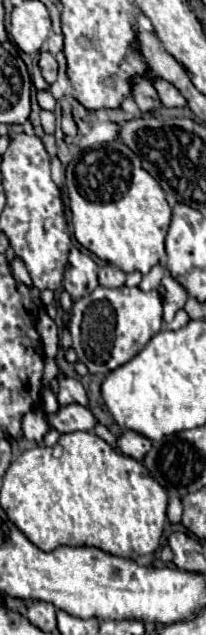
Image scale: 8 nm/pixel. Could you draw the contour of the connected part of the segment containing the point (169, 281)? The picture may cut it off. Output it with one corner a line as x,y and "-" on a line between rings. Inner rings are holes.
165,276
161,280
159,294
161,294
161,300
163,300
163,320
171,322
175,312
185,306
189,294
173,276

